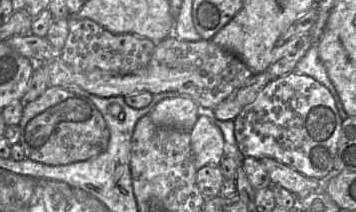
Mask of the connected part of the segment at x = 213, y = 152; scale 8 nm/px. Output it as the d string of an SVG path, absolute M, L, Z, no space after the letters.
M200 115L198 117L190 132L190 141L197 170L207 165L219 166L223 157L227 155L227 144L220 128L216 125L215 120L211 120L207 116Z

